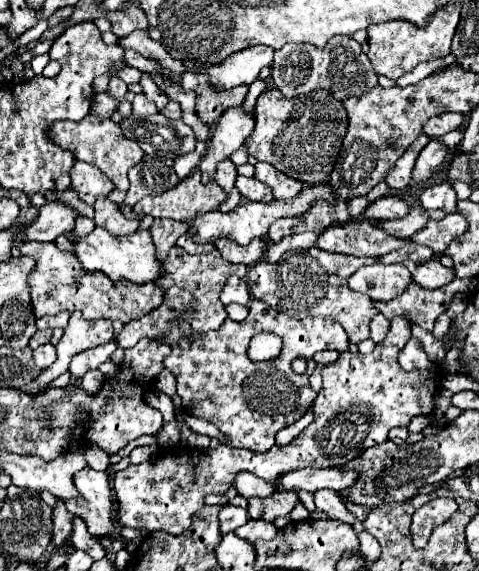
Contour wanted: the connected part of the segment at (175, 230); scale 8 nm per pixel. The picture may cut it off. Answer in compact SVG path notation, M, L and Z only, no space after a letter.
M154 220L152 228L150 228L150 234L152 234L152 240L156 242L156 248L160 250L160 260L166 260L168 256L168 250L176 244L176 240L186 234L186 230L190 228L188 222L172 222L172 220Z

